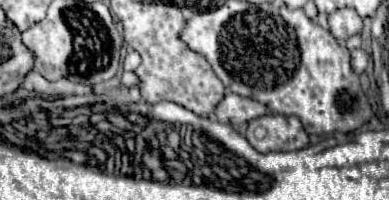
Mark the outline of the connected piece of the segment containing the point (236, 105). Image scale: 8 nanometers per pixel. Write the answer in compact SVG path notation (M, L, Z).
M226 93L222 103L216 107L216 119L220 123L230 123L230 125L240 125L252 119L258 119L268 113L268 107L264 103L258 103L248 97L240 97L234 93Z

